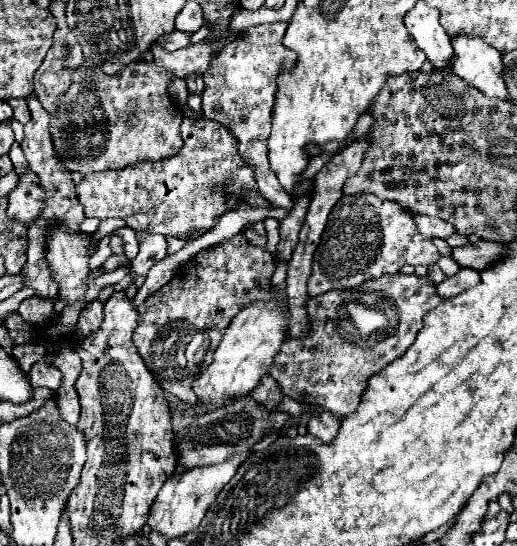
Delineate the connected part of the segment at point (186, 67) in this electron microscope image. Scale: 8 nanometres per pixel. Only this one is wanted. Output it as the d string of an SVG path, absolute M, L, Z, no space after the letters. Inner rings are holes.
M211 42L191 44L177 52L155 48L155 62L137 62L119 74L105 74L97 66L81 64L71 86L57 102L57 114L51 116L49 132L57 158L69 172L121 170L141 160L161 160L175 156L181 148L179 126L181 110L171 102L167 86L171 76L205 72L211 60Z

